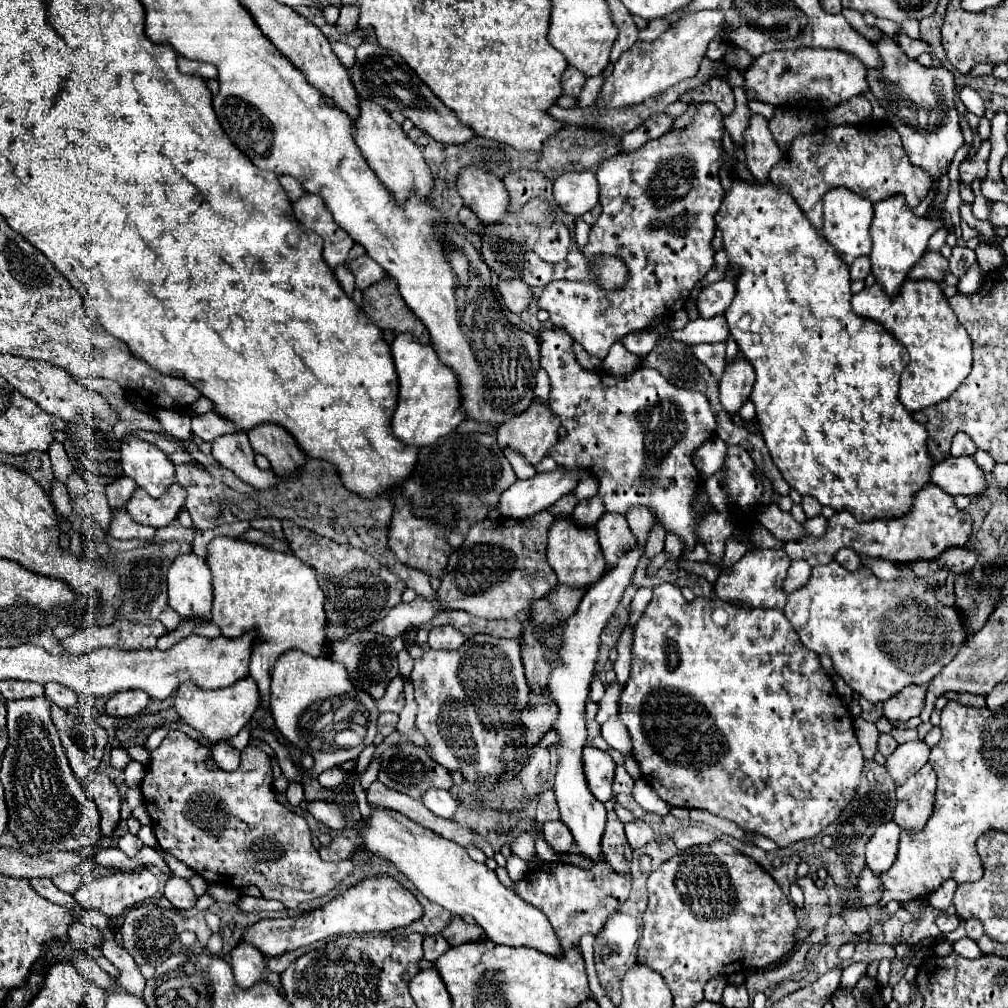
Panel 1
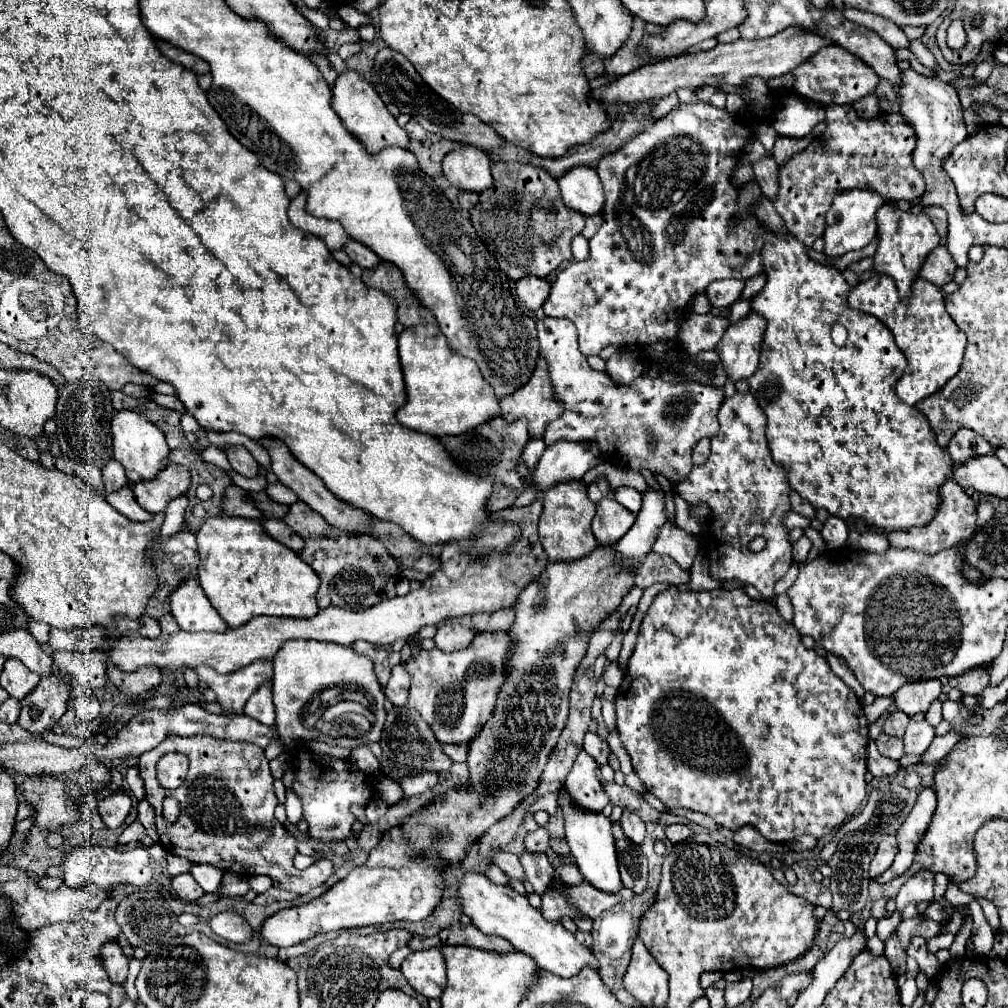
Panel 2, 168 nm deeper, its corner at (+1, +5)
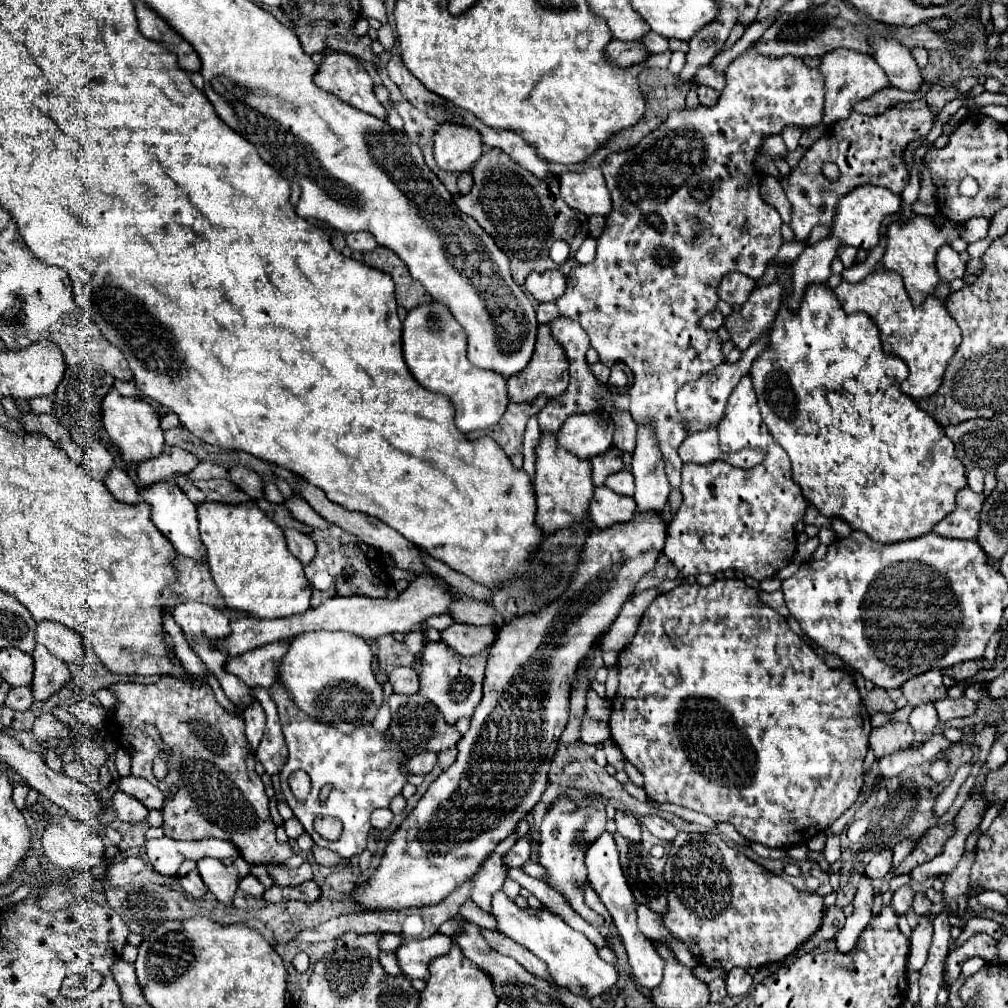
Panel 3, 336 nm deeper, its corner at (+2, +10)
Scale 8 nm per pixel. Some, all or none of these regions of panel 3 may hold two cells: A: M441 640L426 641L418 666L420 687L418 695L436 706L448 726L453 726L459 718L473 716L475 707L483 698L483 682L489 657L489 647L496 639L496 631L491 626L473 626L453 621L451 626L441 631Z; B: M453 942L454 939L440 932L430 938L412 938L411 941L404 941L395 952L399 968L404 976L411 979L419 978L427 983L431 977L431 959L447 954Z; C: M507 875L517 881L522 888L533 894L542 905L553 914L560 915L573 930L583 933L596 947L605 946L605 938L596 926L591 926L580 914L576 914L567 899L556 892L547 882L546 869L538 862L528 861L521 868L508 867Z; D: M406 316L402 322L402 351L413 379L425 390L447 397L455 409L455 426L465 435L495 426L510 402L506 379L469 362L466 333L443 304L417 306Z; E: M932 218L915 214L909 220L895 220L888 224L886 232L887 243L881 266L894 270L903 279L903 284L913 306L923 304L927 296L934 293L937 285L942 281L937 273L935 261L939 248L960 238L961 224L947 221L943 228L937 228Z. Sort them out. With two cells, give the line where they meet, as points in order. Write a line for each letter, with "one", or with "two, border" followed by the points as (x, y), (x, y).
A: two, border (440, 641), (443, 641), (460, 656), (478, 654), (485, 647), (488, 647)
B: one
C: two, border (522, 867), (527, 873), (546, 881)
D: one
E: one

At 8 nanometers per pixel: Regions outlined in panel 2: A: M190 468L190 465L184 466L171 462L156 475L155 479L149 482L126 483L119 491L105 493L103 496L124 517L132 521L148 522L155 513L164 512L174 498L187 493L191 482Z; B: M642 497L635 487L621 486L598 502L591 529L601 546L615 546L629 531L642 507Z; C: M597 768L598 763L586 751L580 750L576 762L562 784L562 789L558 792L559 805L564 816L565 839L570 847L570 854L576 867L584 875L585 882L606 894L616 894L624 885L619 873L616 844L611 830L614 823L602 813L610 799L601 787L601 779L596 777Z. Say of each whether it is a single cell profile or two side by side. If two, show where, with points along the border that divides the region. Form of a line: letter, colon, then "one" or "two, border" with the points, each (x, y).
A: two, border (131, 484), (130, 487), (135, 500), (152, 515)
B: two, border (612, 495), (623, 505), (634, 514)
C: two, border (561, 789), (573, 803), (584, 810), (601, 813)

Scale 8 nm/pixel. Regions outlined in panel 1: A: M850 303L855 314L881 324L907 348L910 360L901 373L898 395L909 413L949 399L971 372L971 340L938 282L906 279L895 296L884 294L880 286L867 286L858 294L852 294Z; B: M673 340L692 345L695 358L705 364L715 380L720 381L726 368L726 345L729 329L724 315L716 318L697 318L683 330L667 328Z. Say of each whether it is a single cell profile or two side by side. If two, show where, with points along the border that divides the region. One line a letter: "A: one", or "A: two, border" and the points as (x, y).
A: one
B: two, border (724, 342), (702, 342), (692, 345)

